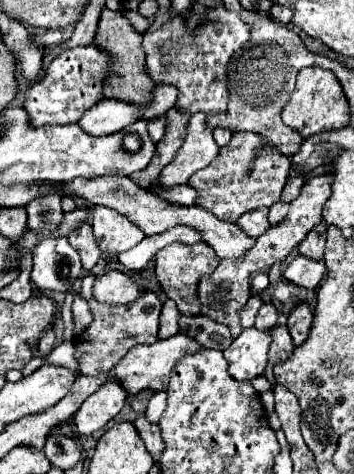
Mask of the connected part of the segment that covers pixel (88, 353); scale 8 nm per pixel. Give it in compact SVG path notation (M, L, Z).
M95 275L83 277L81 295L87 299L95 315L95 321L79 337L75 337L75 359L81 365L81 373L89 377L97 377L99 373L109 371L109 367L115 367L115 363L119 363L119 359L131 347L139 343L155 343L159 329L159 313L161 313L161 301L151 291L147 291L143 297L127 305L105 305L95 301L93 283L95 283Z

